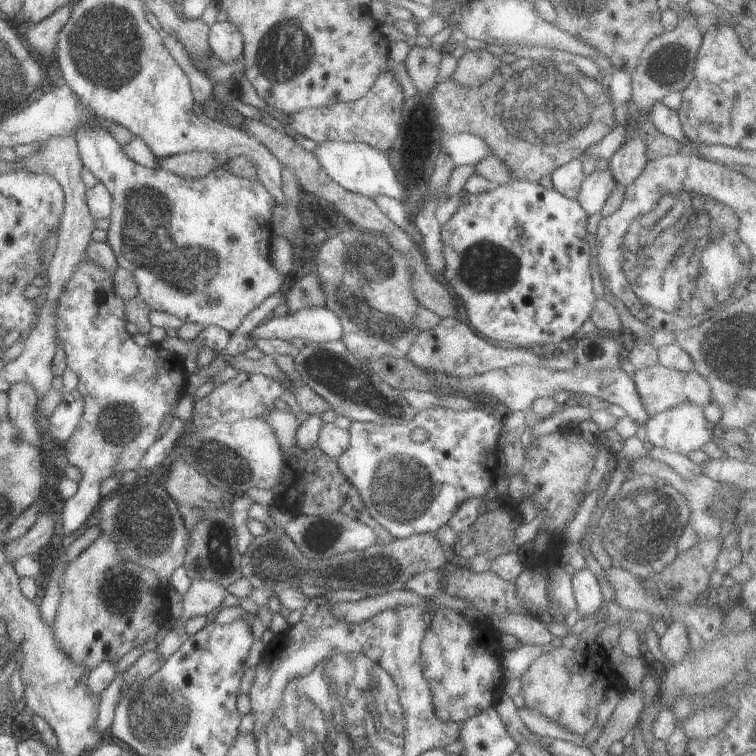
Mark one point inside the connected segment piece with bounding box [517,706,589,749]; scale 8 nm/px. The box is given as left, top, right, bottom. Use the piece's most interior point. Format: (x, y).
(541, 726)

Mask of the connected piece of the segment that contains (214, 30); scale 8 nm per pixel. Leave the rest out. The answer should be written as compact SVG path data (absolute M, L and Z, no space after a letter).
M227 20L211 24L206 42L210 54L220 62L229 63L242 55L240 30Z

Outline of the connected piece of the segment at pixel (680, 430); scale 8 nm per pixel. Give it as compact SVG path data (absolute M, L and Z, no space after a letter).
M684 403L649 417L645 424L645 440L651 447L689 458L697 457L713 432L713 426L702 418L702 409L701 405Z

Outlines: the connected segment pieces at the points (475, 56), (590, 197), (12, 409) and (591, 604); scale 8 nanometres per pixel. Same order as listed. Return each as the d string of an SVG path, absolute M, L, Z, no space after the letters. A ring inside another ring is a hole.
M465 50L448 79L464 87L474 87L486 82L500 65L499 56L495 57L484 50Z
M608 166L602 172L595 170L583 179L575 200L585 215L590 217L601 210L613 186Z
M13 383L6 393L9 398L7 414L20 440L35 449L42 447L42 434L33 417L36 399L28 385Z
M584 568L570 576L572 596L579 616L593 615L603 604L600 589L593 574Z

